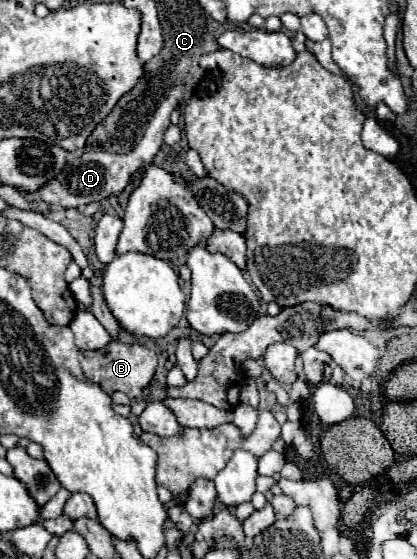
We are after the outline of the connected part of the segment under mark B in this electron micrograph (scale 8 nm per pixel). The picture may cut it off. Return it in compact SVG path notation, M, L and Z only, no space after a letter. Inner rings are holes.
M112 340L102 350L80 352L80 364L82 364L84 376L88 380L92 380L94 384L98 384L106 394L114 394L120 390L120 392L128 394L132 400L140 400L144 394L144 388L148 388L148 384L154 376L158 360L156 360L156 354L142 344L124 344L124 342Z

